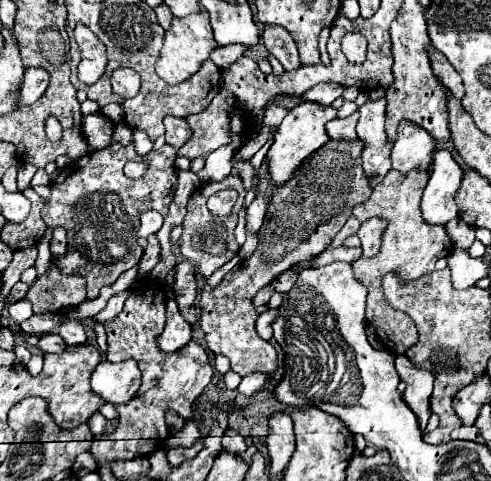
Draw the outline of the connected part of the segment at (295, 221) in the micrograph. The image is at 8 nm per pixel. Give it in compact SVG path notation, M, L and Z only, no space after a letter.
M329 140L323 148L311 154L295 172L293 180L275 190L259 232L259 246L253 256L241 260L241 264L227 273L219 286L205 286L201 290L199 326L205 334L205 348L227 356L231 370L239 376L253 372L269 374L277 368L275 348L271 342L261 340L255 330L257 316L251 304L255 292L271 284L293 264L321 254L333 236L343 228L353 206L369 200L373 188L369 186L369 180L361 168L361 150L361 140Z

